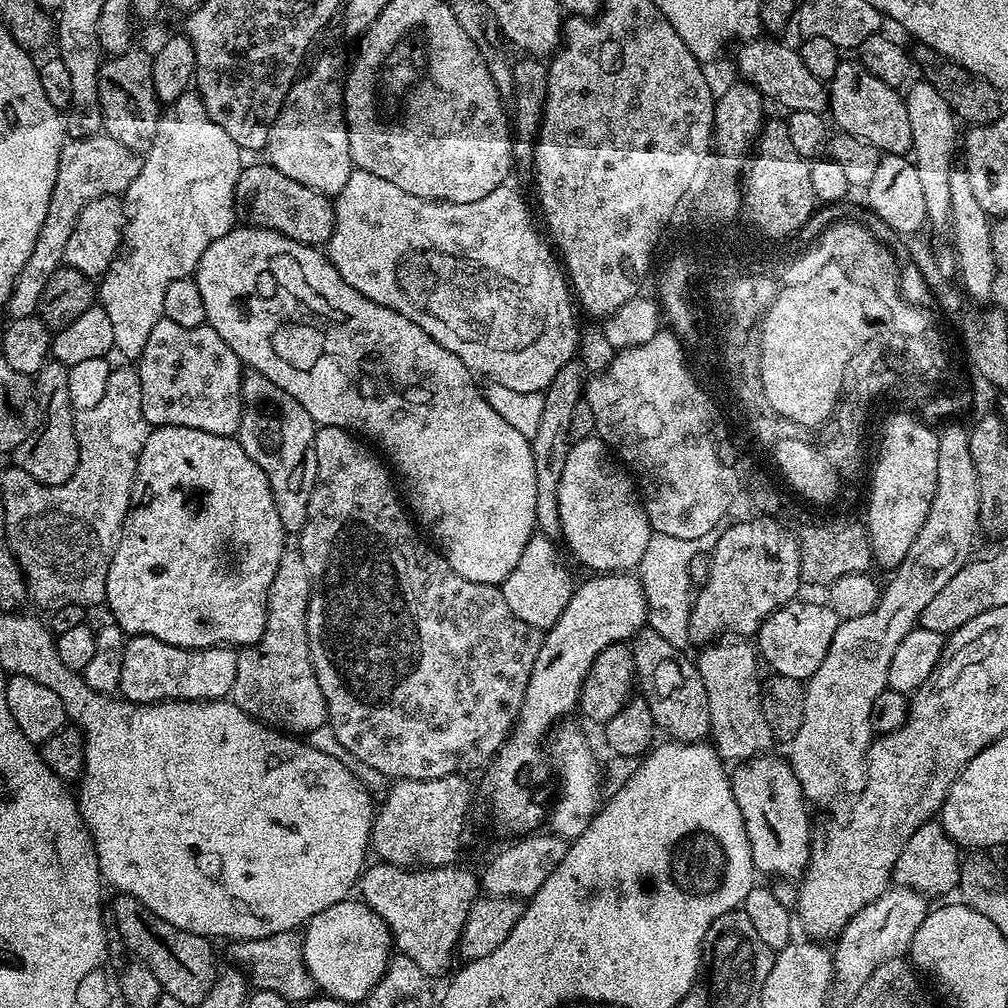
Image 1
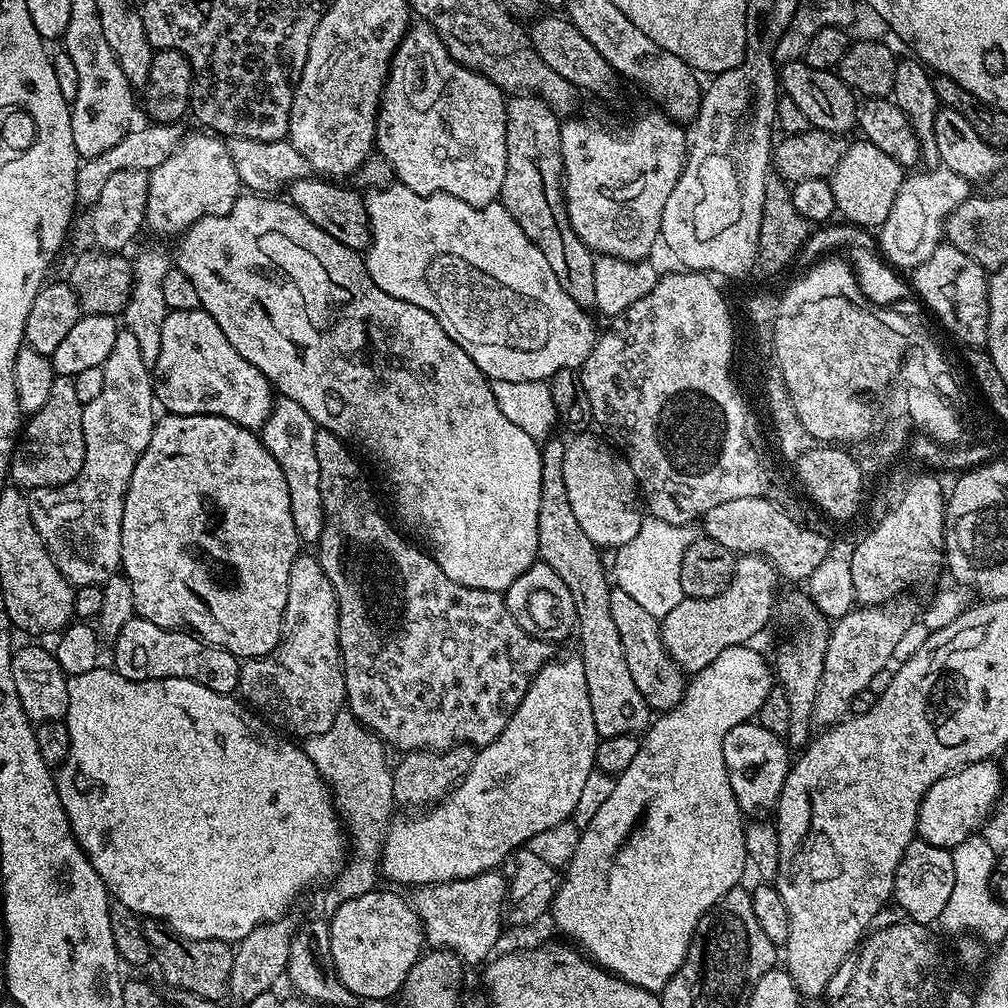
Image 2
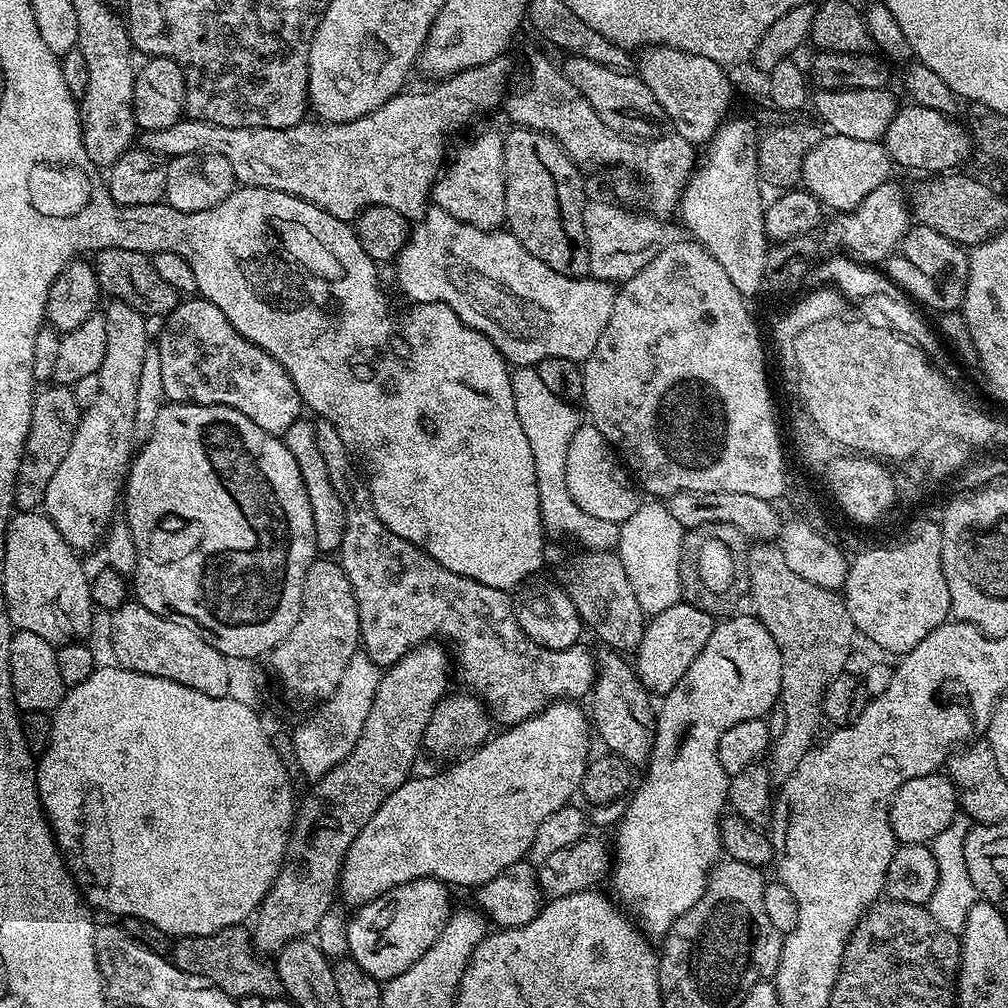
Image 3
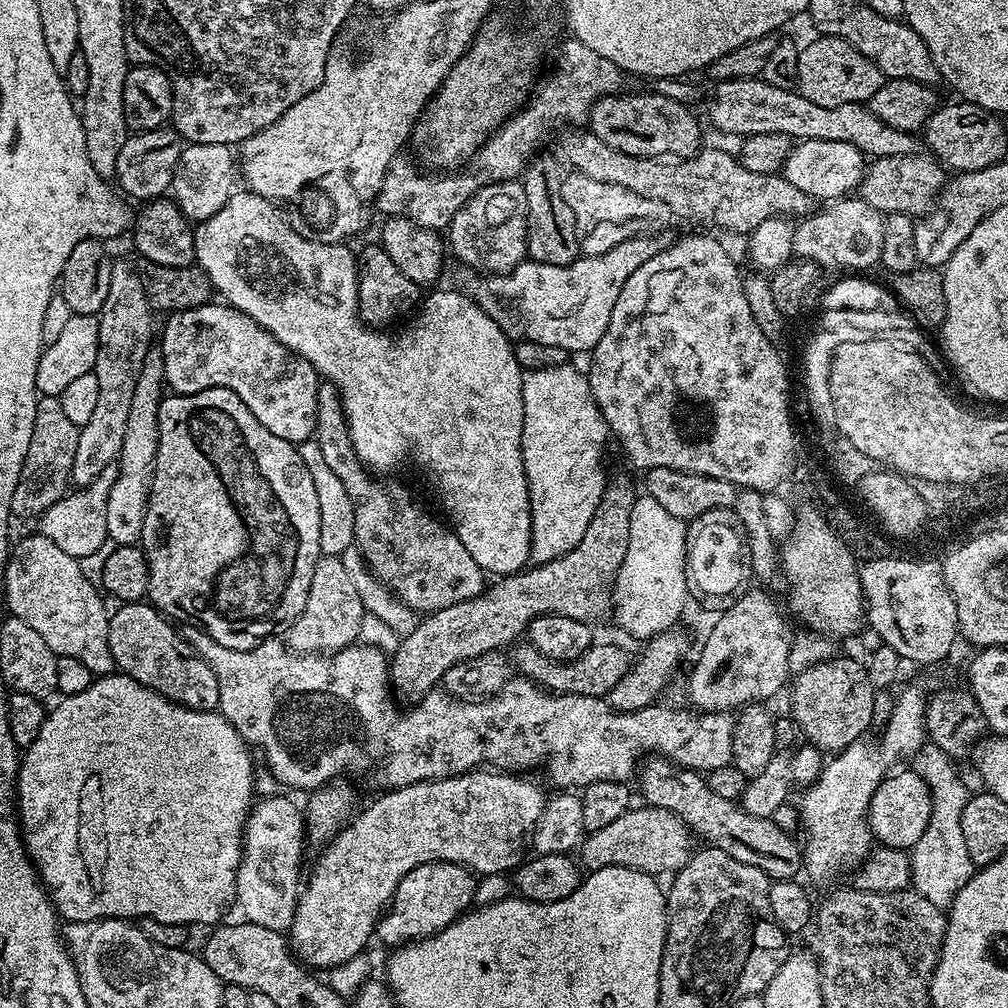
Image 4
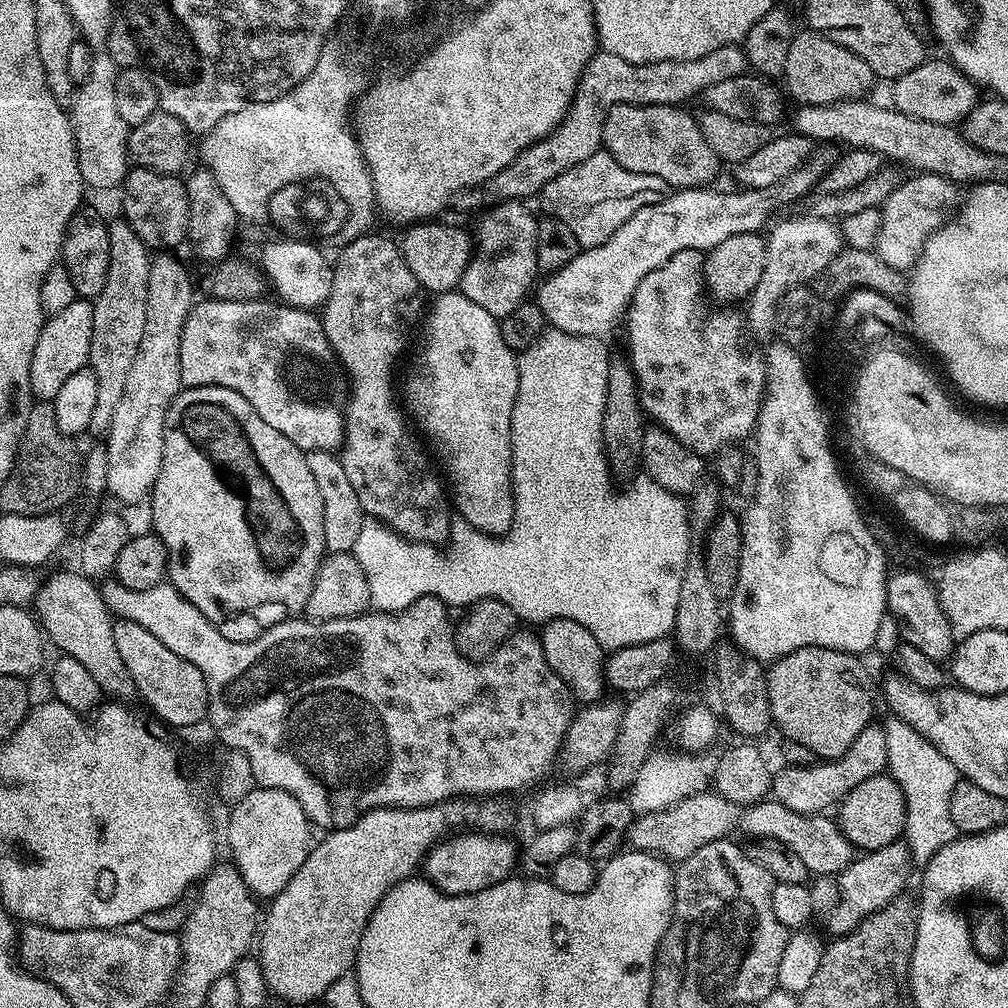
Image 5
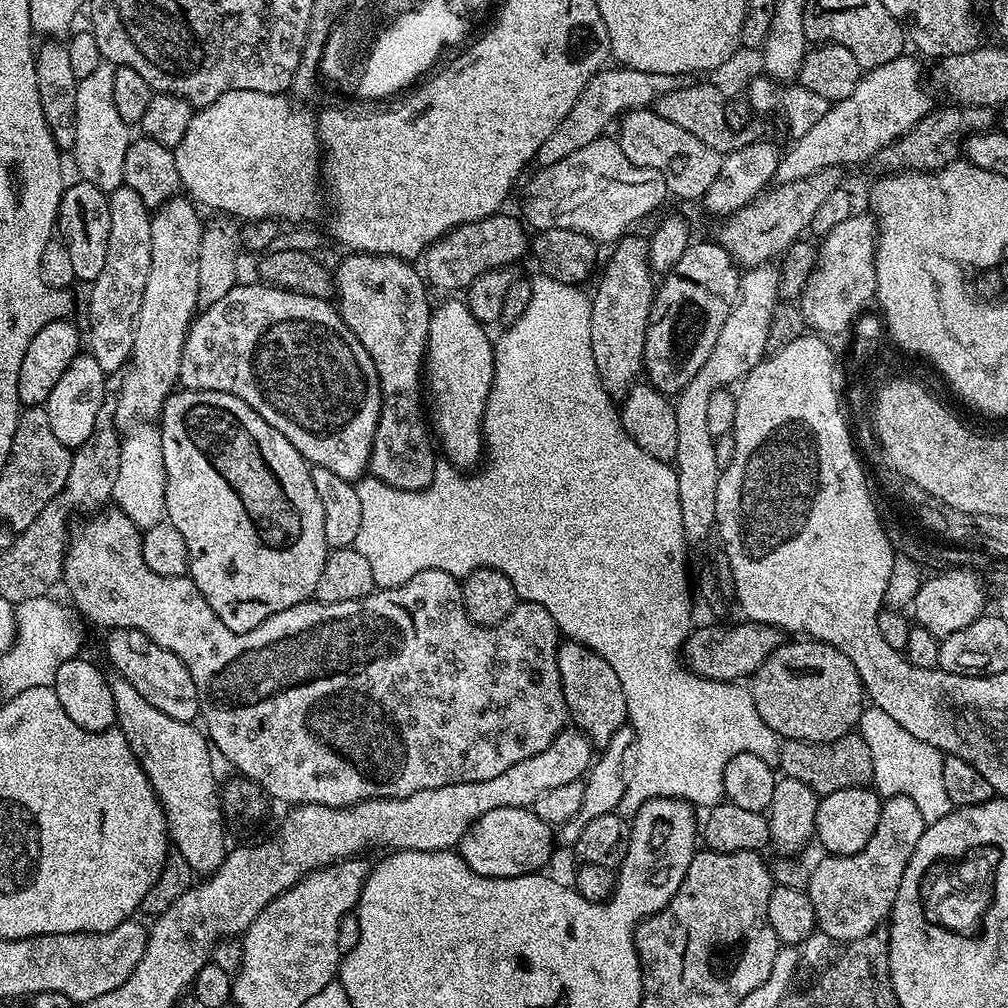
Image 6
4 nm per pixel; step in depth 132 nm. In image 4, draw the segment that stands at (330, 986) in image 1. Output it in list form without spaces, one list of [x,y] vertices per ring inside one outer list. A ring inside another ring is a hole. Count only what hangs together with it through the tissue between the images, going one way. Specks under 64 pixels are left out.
[[[449,860],[418,865],[410,870],[410,874],[406,874],[406,878],[402,878],[402,882],[398,882],[386,914],[381,915],[380,923],[376,925],[375,939],[380,939],[384,944],[399,946],[436,935],[473,907],[476,881],[477,877],[464,865]]]

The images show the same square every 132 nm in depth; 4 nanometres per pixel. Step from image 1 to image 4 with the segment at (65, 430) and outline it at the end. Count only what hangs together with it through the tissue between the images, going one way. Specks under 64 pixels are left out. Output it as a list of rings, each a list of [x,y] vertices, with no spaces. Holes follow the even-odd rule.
[[[40,396],[37,399],[30,450],[26,450],[26,458],[22,462],[22,474],[18,474],[18,486],[14,486],[13,517],[38,518],[50,506],[54,506],[54,502],[58,502],[66,495],[72,478],[74,450],[78,450],[79,433],[79,427],[70,422],[70,417],[62,410],[59,396]]]

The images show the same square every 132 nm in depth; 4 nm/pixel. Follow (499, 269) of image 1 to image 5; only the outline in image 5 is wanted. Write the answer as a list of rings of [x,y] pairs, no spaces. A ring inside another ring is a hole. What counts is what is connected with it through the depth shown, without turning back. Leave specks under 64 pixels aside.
[[[816,154],[804,167],[786,174],[786,178],[774,186],[744,188],[740,192],[719,192],[716,186],[673,191],[662,202],[642,206],[642,210],[630,214],[606,242],[581,250],[566,266],[551,273],[545,279],[548,281],[535,289],[534,303],[553,328],[575,336],[607,337],[607,332],[625,319],[628,302],[638,282],[642,282],[650,270],[658,270],[658,266],[674,258],[674,254],[682,254],[682,250],[707,254],[718,242],[734,238],[734,234],[760,232],[763,224],[773,219],[775,208],[804,195],[807,197],[819,185],[825,171],[826,163]]]

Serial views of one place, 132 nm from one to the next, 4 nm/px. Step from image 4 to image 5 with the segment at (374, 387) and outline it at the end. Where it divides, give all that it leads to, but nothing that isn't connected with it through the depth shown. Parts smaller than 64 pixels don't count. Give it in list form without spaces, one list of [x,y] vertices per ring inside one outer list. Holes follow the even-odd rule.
[[[304,238],[272,240],[260,248],[258,267],[264,273],[267,283],[277,292],[279,299],[288,307],[297,310],[316,310],[323,305],[332,285],[332,264]],[[459,290],[450,292],[441,292],[435,297],[436,300],[426,312],[424,324],[424,345],[420,348],[420,361],[412,368],[412,373],[408,376],[408,381],[404,384],[404,400],[402,396],[402,404],[406,409],[407,415],[414,421],[415,427],[428,435],[427,443],[432,443],[431,451],[440,455],[442,463],[448,467],[448,480],[450,492],[456,495],[456,504],[454,500],[454,508],[460,511],[459,519],[465,524],[474,526],[479,532],[484,532],[487,536],[502,536],[510,530],[510,526],[514,522],[514,494],[512,493],[512,439],[510,438],[510,418],[514,414],[514,402],[518,398],[518,359],[517,353],[510,350],[510,346],[506,346],[506,342],[502,342],[502,330],[500,329],[500,320],[497,317],[486,314],[486,310],[482,310],[482,306],[478,306],[474,302],[470,302],[470,298],[466,298]]]

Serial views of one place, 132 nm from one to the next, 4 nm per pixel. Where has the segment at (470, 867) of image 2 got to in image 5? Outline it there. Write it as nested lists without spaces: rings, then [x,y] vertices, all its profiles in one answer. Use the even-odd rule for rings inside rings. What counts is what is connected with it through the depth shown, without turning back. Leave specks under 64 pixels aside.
[[[457,798],[455,800],[444,800],[440,804],[431,804],[425,808],[373,808],[371,812],[367,812],[365,816],[359,816],[354,823],[345,828],[338,828],[327,833],[328,836],[321,844],[313,843],[309,850],[308,857],[302,863],[292,878],[286,883],[284,889],[277,896],[270,900],[267,905],[268,913],[263,913],[262,923],[258,928],[258,948],[260,944],[260,953],[258,959],[262,966],[262,974],[266,978],[266,986],[269,993],[273,997],[281,996],[284,1000],[289,1000],[292,1004],[308,1004],[311,1000],[327,997],[330,986],[334,986],[334,982],[338,982],[338,978],[349,975],[353,971],[356,955],[358,954],[358,946],[362,942],[362,934],[368,925],[368,919],[374,914],[374,910],[378,906],[380,899],[393,888],[400,880],[409,879],[413,875],[412,872],[421,867],[422,861],[427,856],[428,851],[435,848],[437,843],[449,835],[456,834],[461,830],[479,830],[489,834],[508,834],[511,833],[512,823],[515,822],[516,816],[503,804],[500,798]]]

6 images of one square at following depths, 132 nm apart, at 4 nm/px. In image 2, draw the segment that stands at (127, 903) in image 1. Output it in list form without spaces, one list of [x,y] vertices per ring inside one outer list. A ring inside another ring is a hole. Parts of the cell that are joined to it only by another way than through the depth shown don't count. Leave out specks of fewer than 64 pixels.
[[[145,919],[142,925],[151,959],[160,967],[160,972],[170,987],[180,988],[181,993],[193,992],[202,1000],[219,1001],[220,995],[223,997],[227,993],[234,951],[231,943],[179,936],[177,932],[169,930],[161,920]]]

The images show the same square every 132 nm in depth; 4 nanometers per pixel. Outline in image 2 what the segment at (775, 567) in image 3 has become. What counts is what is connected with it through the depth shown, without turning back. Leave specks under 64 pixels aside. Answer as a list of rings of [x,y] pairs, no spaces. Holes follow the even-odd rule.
[[[801,589],[794,590],[779,597],[778,616],[788,624],[796,624],[792,632],[792,640],[788,640],[776,652],[774,660],[774,676],[778,686],[786,694],[790,702],[790,726],[788,727],[787,743],[793,749],[800,750],[809,743],[808,731],[814,728],[812,715],[814,702],[818,698],[818,686],[822,682],[822,670],[826,662],[828,649],[828,633],[830,621],[814,606],[814,602]]]

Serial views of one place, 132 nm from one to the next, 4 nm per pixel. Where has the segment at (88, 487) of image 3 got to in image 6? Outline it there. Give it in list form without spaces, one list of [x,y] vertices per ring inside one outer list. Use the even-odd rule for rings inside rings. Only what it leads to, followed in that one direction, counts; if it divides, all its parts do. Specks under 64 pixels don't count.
[[[123,186],[108,193],[108,205],[110,206],[110,242],[106,246],[106,262],[102,266],[102,274],[98,274],[98,278],[91,281],[90,284],[92,293],[88,296],[86,348],[94,358],[94,362],[98,362],[98,366],[102,366],[102,370],[106,374],[116,374],[132,359],[138,310],[142,310],[142,293],[146,291],[146,278],[150,278],[152,212],[142,202],[142,198],[138,198],[138,194],[134,194],[134,190]]]

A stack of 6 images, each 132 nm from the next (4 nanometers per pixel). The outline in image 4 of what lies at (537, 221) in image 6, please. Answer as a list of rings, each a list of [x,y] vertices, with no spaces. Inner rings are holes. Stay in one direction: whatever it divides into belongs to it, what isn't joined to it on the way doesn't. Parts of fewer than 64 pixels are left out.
[[[573,171],[571,175],[565,175],[559,181],[560,193],[566,206],[570,206],[570,214],[574,214],[580,250],[585,256],[606,254],[618,246],[618,242],[629,240],[631,236],[659,233],[659,228],[673,223],[674,217],[666,202],[642,198],[642,194],[634,194],[632,190],[620,186],[610,186],[608,182],[594,182],[594,178],[586,178],[586,174],[578,171]]]

